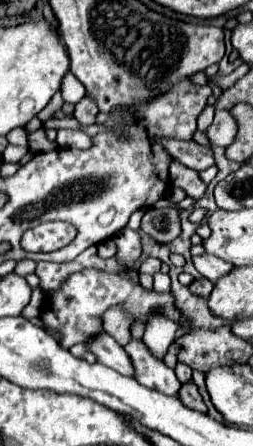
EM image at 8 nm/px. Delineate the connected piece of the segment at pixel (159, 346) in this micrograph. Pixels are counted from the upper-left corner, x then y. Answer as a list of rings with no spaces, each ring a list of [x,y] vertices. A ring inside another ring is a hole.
[[[152,318],[152,322],[146,326],[142,340],[154,358],[164,358],[174,338],[176,326],[172,326],[172,322],[164,322],[164,318]]]

